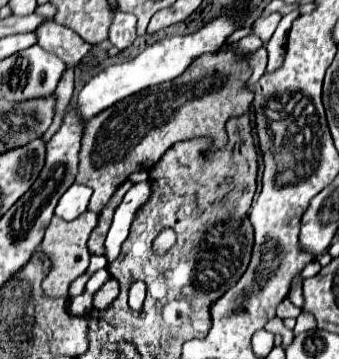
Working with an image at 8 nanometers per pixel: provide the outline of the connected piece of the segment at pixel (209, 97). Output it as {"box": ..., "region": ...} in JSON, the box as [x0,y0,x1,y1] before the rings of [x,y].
{"box":[76,53,252,185],"region":[[[206,53],[196,57],[180,77],[142,89],[102,111],[84,127],[76,181],[82,185],[122,185],[134,171],[148,171],[170,145],[182,139],[208,137],[216,145],[214,151],[222,149],[228,141],[226,121],[250,109],[250,93],[242,91],[250,75],[252,69],[240,63],[238,53]]]}

